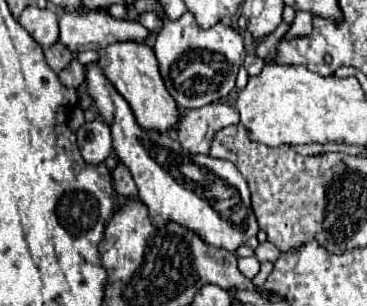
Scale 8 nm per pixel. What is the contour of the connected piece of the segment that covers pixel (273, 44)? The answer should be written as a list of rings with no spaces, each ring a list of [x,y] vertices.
[[[282,23],[274,33],[264,37],[264,40],[257,46],[257,56],[264,60],[266,60],[266,58],[274,58],[276,53],[278,53],[278,41],[280,41],[280,38],[288,31],[288,27],[290,27],[288,23]]]

